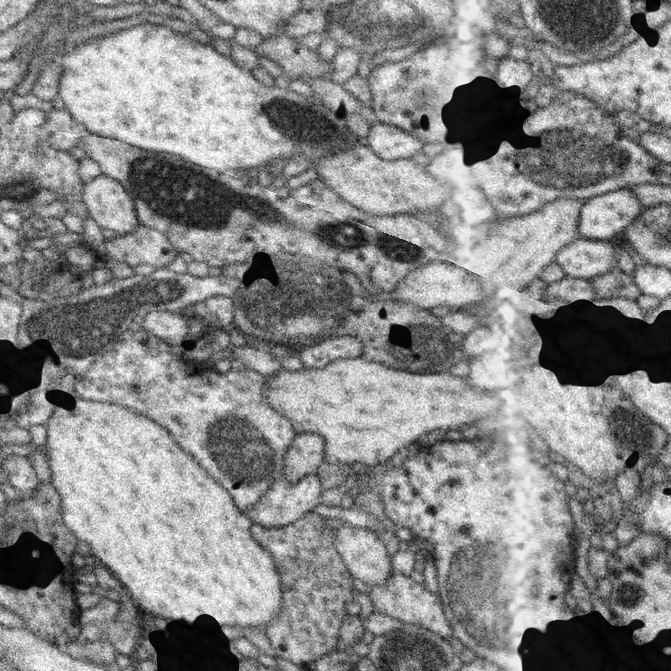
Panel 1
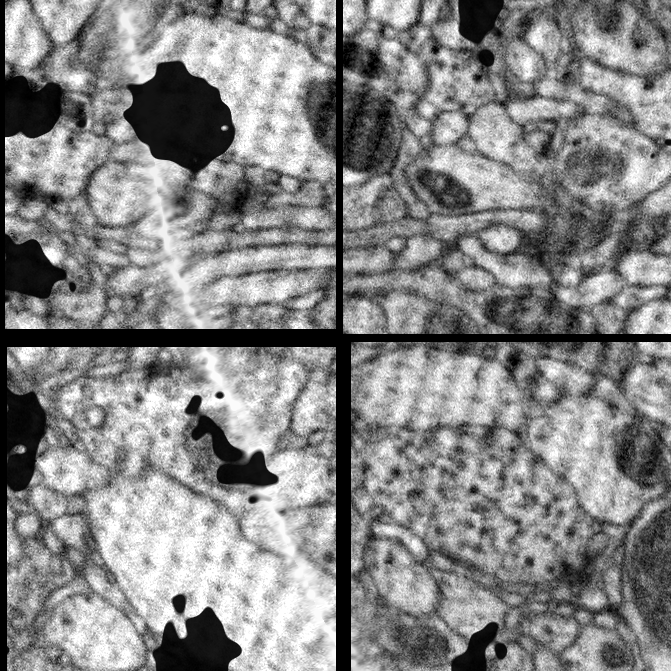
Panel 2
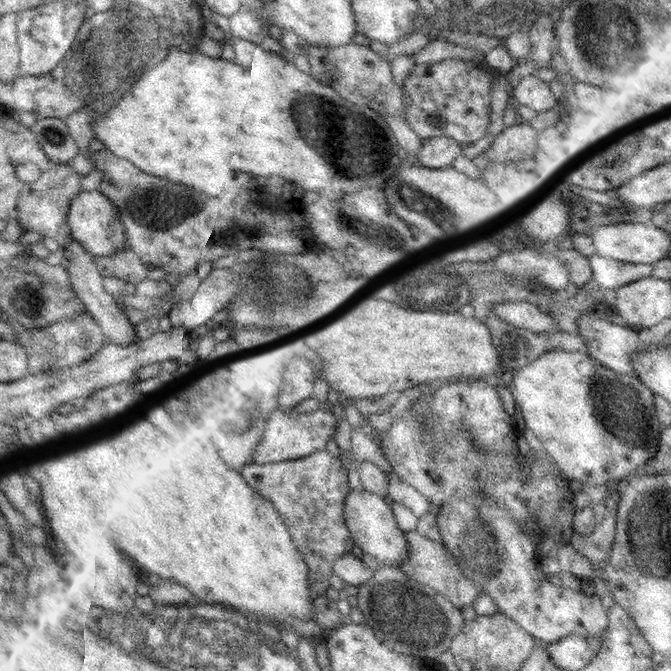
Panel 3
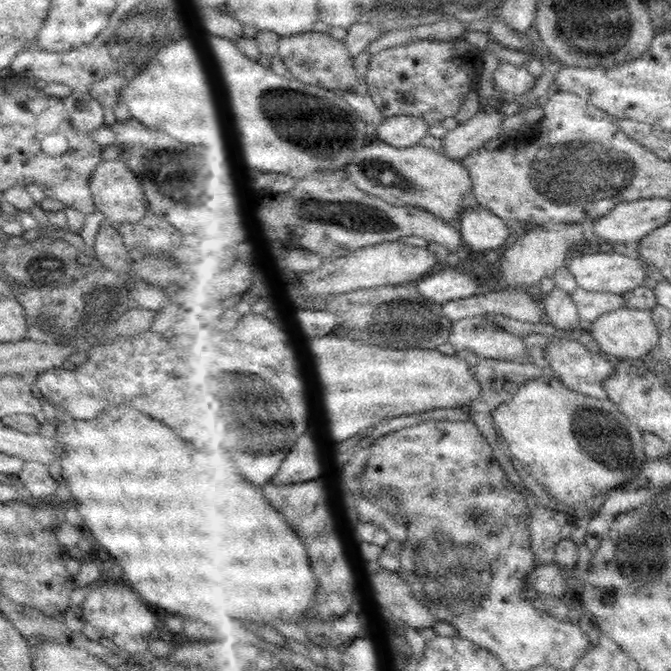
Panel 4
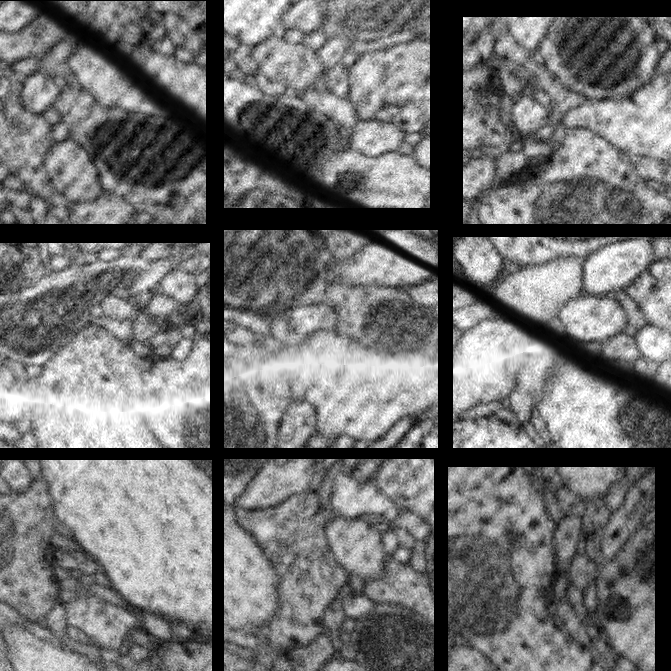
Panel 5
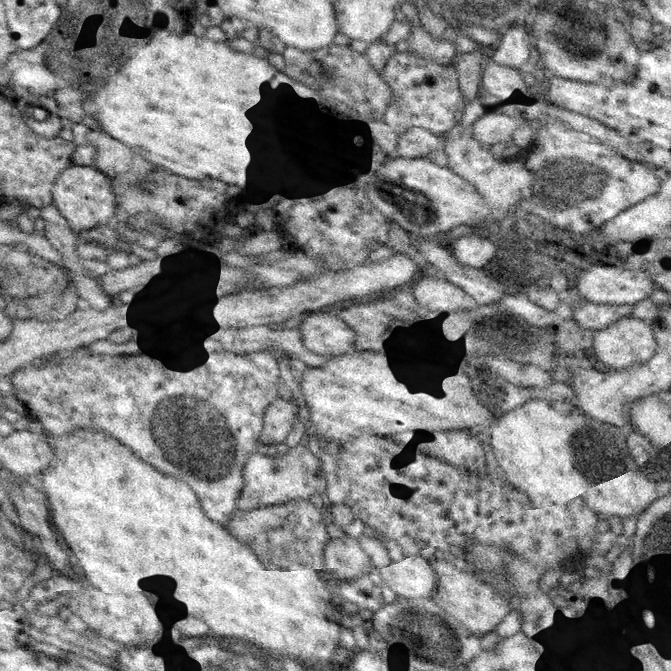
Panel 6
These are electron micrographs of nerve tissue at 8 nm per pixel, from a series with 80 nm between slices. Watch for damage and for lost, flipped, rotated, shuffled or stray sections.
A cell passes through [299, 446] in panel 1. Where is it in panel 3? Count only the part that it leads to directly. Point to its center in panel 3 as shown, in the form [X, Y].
[296, 385]

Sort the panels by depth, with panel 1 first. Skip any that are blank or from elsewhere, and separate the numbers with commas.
1, 5, 4, 3, 6, 2

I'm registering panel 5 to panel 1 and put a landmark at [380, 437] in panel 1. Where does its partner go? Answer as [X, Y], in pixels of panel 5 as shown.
[369, 411]

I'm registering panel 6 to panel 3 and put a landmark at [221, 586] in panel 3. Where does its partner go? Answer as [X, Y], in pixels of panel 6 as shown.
[241, 617]

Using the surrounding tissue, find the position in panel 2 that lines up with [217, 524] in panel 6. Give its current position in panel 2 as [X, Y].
[250, 537]

